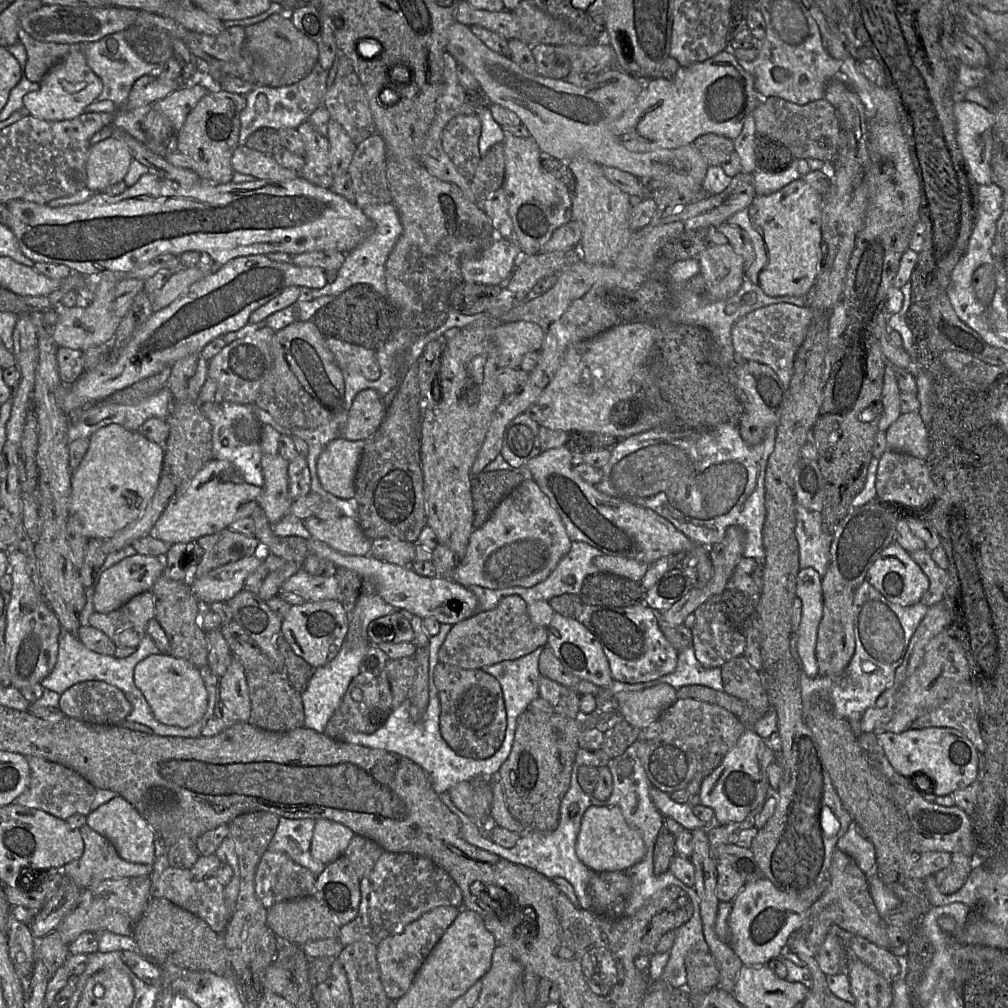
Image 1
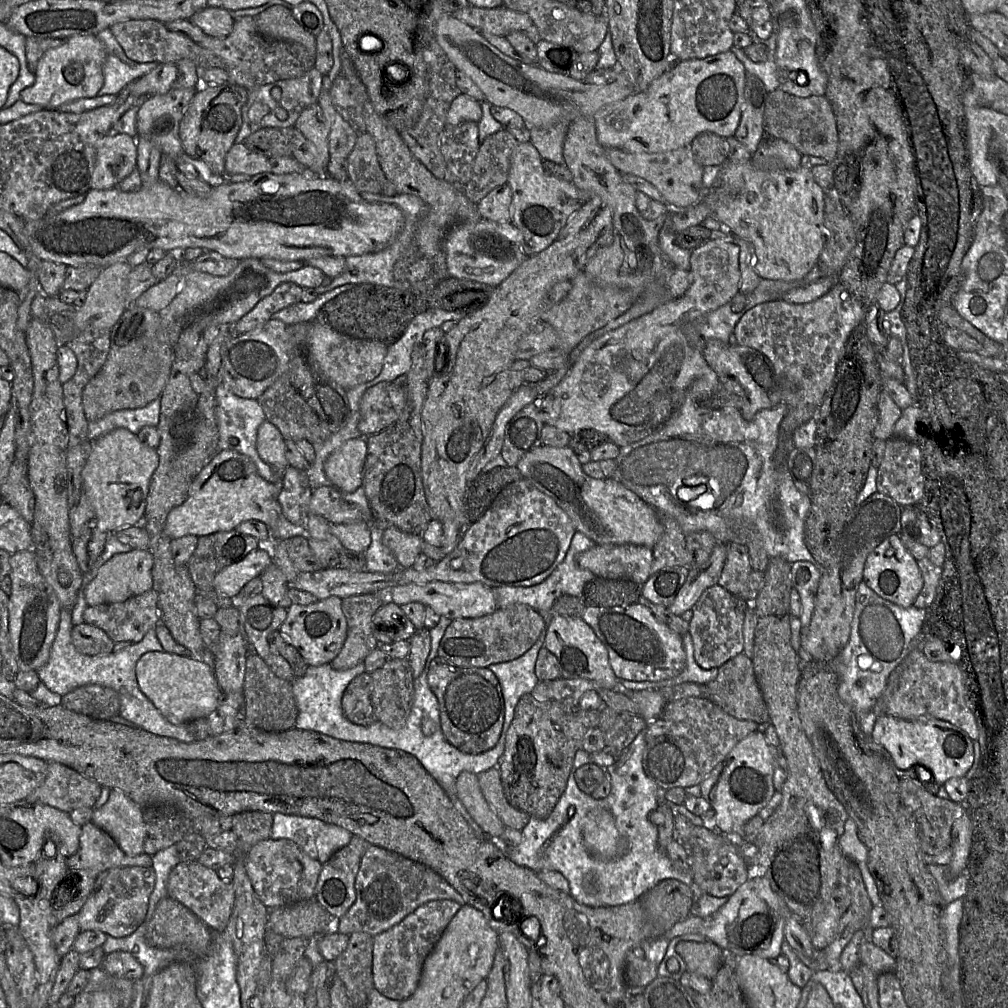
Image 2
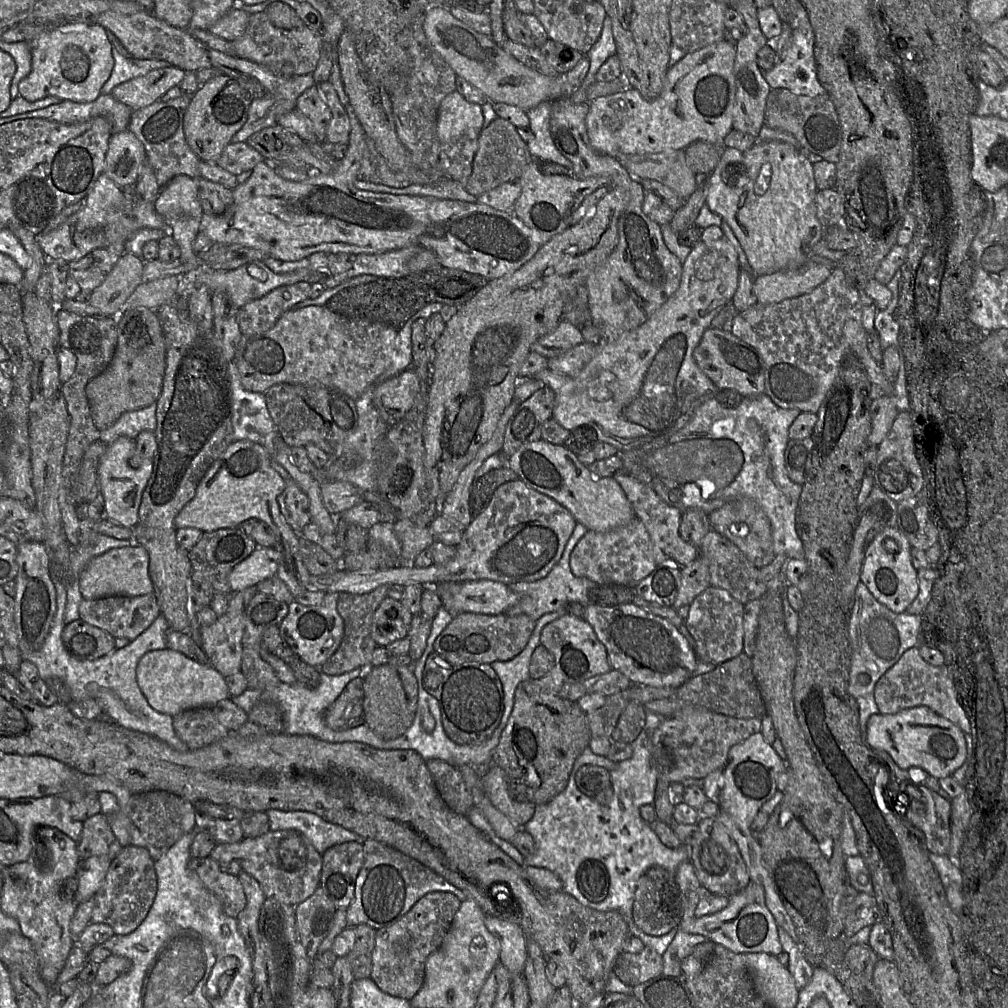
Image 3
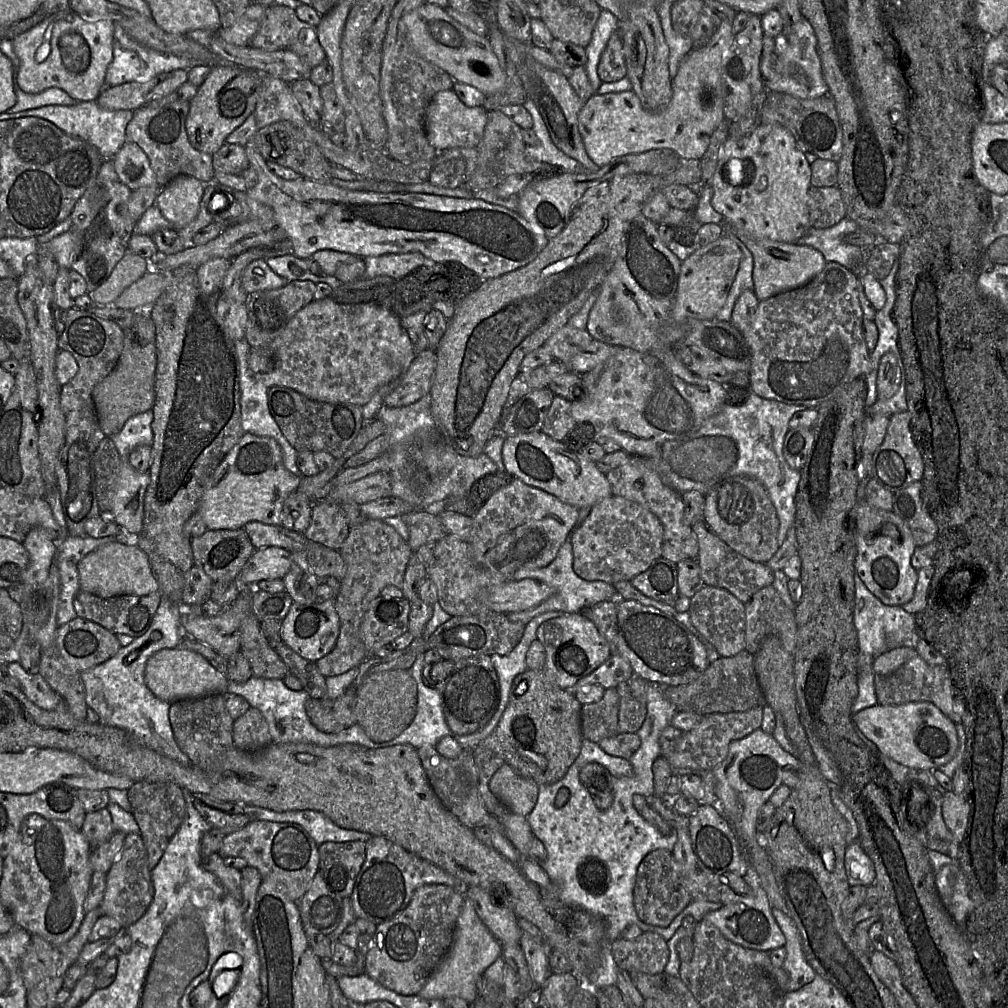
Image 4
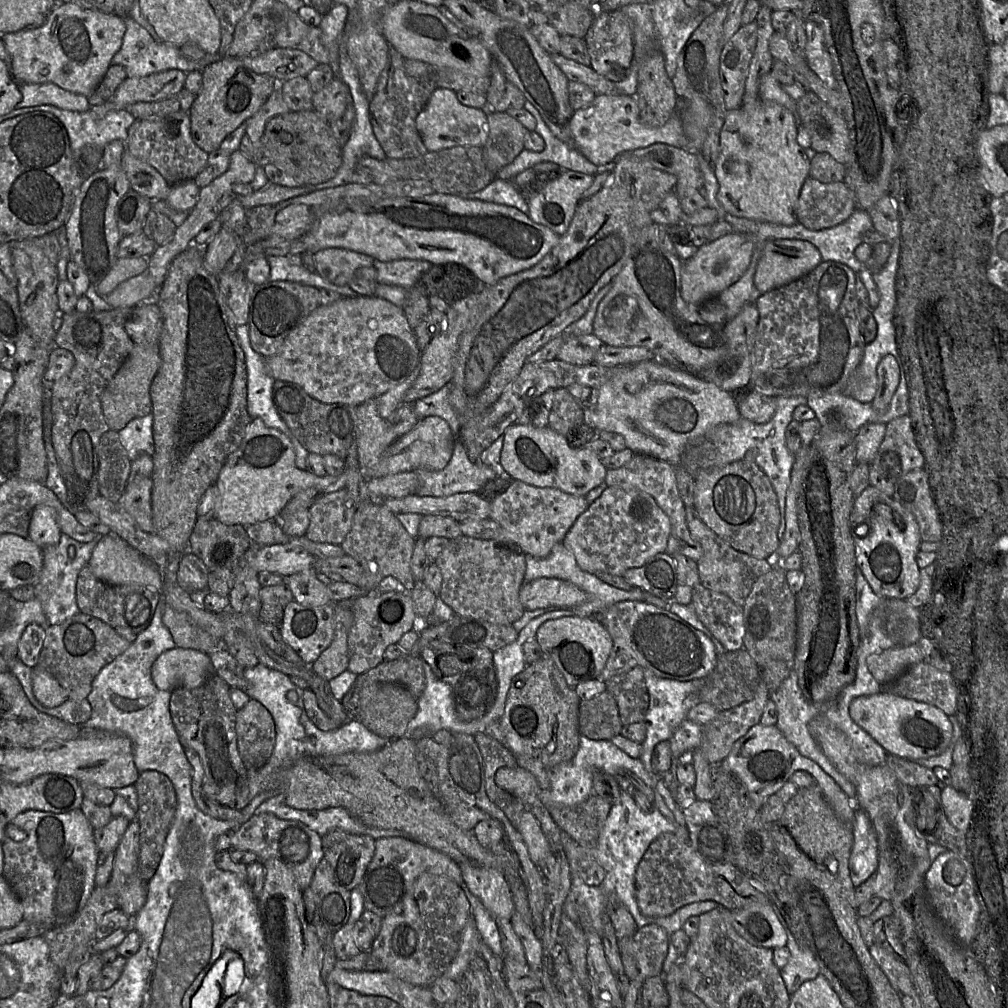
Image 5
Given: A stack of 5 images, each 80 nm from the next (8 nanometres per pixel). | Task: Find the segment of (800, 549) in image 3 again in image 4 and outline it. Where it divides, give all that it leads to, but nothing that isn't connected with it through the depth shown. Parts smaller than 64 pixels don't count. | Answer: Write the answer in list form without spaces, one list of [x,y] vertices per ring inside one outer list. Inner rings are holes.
[[[750,390],[744,402],[725,404],[696,432],[664,442],[657,454],[647,459],[663,484],[681,495],[695,490],[705,496],[714,485],[731,477],[748,476],[758,480],[766,488],[776,509],[780,546],[789,528],[795,525],[795,495],[800,480],[800,471],[791,468],[784,458],[783,443],[793,414],[805,409],[804,405],[766,399]]]

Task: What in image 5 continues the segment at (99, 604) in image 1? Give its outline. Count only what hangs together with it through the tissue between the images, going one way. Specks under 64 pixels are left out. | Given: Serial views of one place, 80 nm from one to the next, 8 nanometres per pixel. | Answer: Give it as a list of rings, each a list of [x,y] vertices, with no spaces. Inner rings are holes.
[[[112,533],[99,538],[88,565],[96,578],[109,585],[140,585],[159,592],[162,589],[162,576],[157,567],[129,543]]]

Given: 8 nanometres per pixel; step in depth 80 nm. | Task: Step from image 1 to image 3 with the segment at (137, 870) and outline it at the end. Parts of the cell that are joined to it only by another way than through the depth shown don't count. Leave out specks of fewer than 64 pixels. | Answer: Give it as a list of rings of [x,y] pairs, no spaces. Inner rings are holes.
[[[100,812],[83,822],[81,840],[78,843],[81,861],[102,855],[115,859],[121,849],[106,814]]]

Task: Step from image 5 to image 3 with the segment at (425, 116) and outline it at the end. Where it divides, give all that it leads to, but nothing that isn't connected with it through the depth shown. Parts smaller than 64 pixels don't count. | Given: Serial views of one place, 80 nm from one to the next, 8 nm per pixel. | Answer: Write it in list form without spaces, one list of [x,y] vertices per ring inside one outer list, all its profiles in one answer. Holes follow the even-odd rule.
[[[454,91],[440,103],[437,137],[441,144],[455,142],[463,136],[478,137],[483,123],[482,106],[468,102],[459,92]]]

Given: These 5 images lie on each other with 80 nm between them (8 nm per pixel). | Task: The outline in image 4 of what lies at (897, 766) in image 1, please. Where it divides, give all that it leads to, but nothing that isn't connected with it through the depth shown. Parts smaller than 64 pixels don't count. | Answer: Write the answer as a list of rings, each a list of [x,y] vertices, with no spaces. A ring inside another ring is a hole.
[[[910,702],[901,705],[877,704],[853,714],[853,723],[868,740],[876,745],[880,754],[910,768],[933,771],[949,762],[958,750],[955,723],[931,702]]]

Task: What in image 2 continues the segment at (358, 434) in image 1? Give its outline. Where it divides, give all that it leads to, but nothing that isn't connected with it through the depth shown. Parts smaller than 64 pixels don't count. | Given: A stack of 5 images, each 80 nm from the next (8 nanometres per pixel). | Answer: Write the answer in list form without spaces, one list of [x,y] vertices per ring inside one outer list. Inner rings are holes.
[[[405,376],[394,382],[381,382],[367,389],[360,400],[358,430],[363,437],[394,424],[406,404]]]

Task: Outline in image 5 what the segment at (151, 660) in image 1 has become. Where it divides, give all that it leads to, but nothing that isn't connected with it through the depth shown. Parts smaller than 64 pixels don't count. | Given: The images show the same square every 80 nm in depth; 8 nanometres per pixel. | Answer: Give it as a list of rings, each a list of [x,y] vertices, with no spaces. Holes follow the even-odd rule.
[[[177,646],[161,653],[151,667],[151,678],[155,686],[170,692],[177,687],[197,688],[214,673],[207,654]]]

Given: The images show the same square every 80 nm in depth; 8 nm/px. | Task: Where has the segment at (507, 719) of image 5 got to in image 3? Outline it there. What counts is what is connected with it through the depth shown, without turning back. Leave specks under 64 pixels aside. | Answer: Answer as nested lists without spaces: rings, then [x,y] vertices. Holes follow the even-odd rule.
[[[530,677],[516,688],[513,711],[494,751],[493,765],[505,770],[515,800],[547,804],[565,790],[574,763],[591,738],[587,713],[578,702],[540,689]]]

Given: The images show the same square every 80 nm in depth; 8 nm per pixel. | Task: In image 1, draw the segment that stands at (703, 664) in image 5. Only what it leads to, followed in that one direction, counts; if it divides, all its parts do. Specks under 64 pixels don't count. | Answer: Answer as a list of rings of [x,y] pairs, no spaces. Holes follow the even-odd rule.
[[[582,603],[576,619],[599,639],[614,680],[631,684],[648,682],[676,669],[679,652],[665,637],[658,613],[645,603],[628,607]]]

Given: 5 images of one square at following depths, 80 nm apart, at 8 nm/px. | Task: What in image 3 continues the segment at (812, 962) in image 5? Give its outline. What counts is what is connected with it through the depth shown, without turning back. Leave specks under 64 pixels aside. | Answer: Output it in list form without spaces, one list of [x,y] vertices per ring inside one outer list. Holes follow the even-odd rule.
[[[778,927],[778,934],[782,949],[789,956],[786,968],[793,976],[795,985],[800,991],[810,982],[814,967],[806,960],[802,952],[802,946],[793,940],[784,929]]]

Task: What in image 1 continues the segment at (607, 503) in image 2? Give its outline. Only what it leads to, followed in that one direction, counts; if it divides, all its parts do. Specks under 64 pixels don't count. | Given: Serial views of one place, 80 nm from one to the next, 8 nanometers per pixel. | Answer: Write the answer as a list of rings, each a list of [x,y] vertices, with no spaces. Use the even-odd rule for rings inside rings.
[[[567,446],[542,451],[524,466],[561,516],[572,542],[586,542],[604,554],[648,564],[662,557],[685,554],[696,545],[655,511],[607,495],[584,481],[573,469],[572,452]]]

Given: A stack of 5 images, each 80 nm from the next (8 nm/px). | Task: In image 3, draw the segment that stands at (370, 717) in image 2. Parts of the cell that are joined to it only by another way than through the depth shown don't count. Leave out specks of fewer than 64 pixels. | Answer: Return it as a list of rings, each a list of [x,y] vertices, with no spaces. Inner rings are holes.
[[[364,677],[352,680],[340,696],[325,710],[325,724],[335,731],[343,731],[365,724]]]

